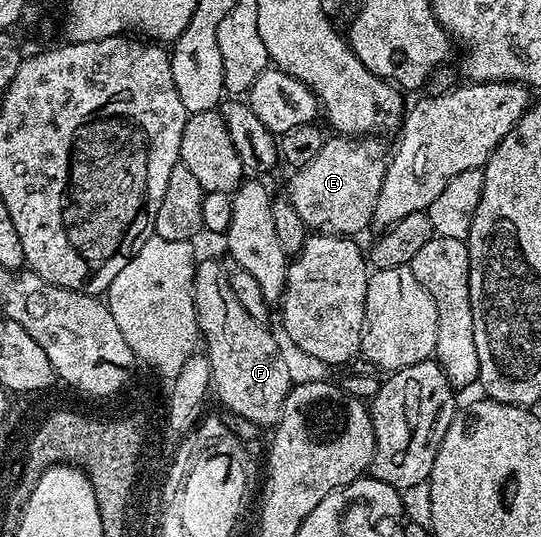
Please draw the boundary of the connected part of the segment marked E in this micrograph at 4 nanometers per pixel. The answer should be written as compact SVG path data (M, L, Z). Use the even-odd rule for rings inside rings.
M340 134L330 135L323 142L319 154L307 162L307 166L296 169L289 180L287 195L295 214L303 218L306 229L316 230L321 234L356 237L365 227L373 224L375 202L379 202L379 190L383 186L387 152L384 152L373 138L354 138Z

